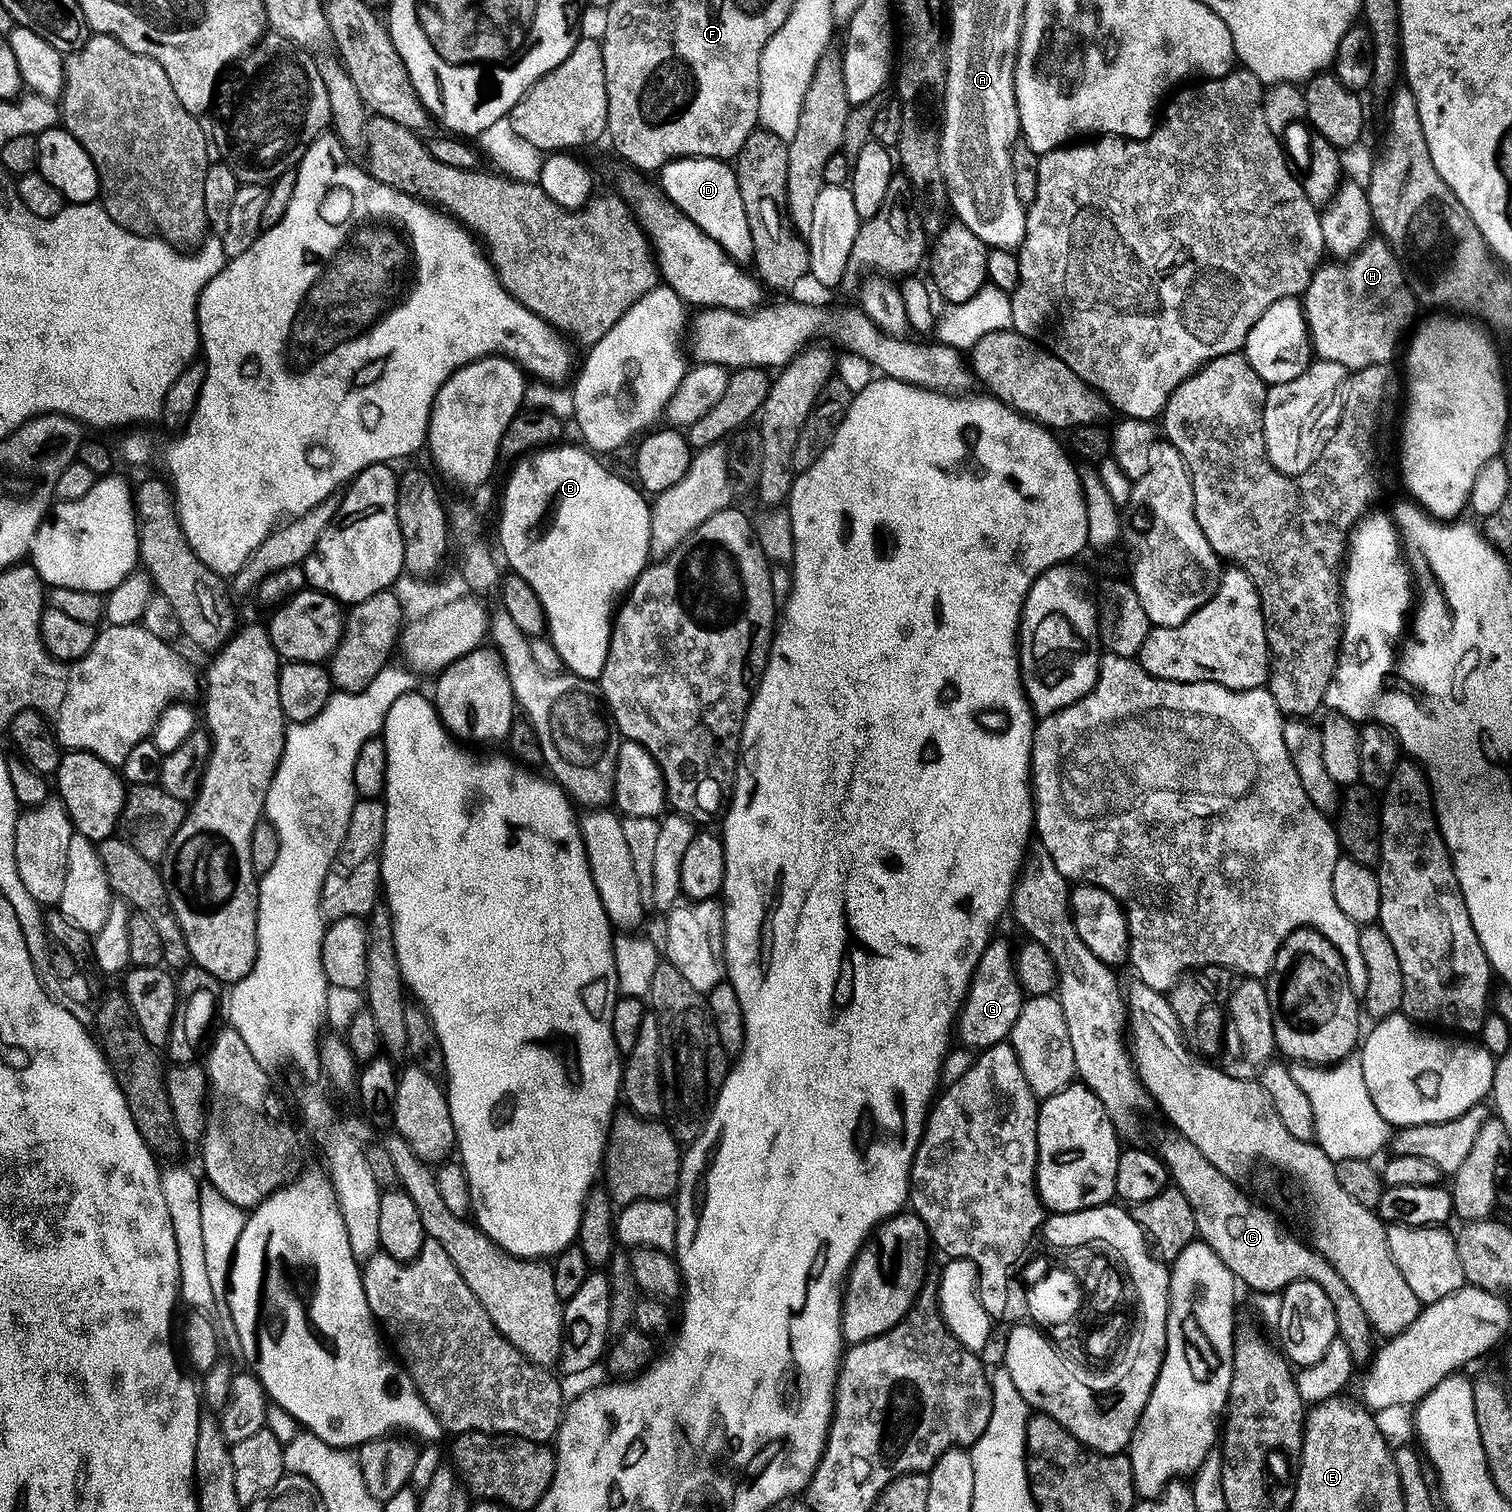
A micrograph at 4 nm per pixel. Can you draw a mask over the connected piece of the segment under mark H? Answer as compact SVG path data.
M1383 238L1369 240L1343 262L1321 263L1302 294L1313 353L1319 359L1338 362L1346 370L1389 363L1404 331L1406 336L1413 327L1416 304L1405 265Z

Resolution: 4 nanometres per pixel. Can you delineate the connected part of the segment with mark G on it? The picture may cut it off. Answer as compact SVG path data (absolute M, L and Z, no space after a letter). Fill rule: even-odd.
M999 938L989 940L982 958L978 958L978 966L968 983L968 993L964 996L954 1025L959 1043L973 1050L1005 1043L1011 1037L1014 1022L1018 1022L1025 999L1026 994L1020 989L1016 977L1013 949L1008 949L1007 942Z

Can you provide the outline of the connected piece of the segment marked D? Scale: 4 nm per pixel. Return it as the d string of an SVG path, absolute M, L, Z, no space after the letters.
M680 156L659 168L658 183L669 202L686 213L707 236L714 238L731 260L741 266L752 264L754 242L750 238L750 222L746 206L742 206L735 167L727 159Z

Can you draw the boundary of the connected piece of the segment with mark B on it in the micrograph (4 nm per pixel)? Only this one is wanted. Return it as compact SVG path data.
M560 442L555 446L541 448L513 463L516 465L513 466L512 473L509 474L508 481L504 484L504 493L500 496L500 521L496 524L496 532L500 535L500 548L504 551L509 566L512 567L509 569L527 582L530 590L534 590L534 594L538 596L538 602L542 604L546 621L546 636L551 641L554 650L557 651L561 665L569 673L596 682L599 681L602 666L606 662L606 654L610 646L610 634L612 633L612 621L618 607L618 601L627 593L634 581L640 577L640 573L650 563L648 547L650 546L650 514L652 509L645 493L631 479L628 479L629 481L623 480L622 477L607 472L596 461L599 459L587 447L575 448L572 444L564 443Z

